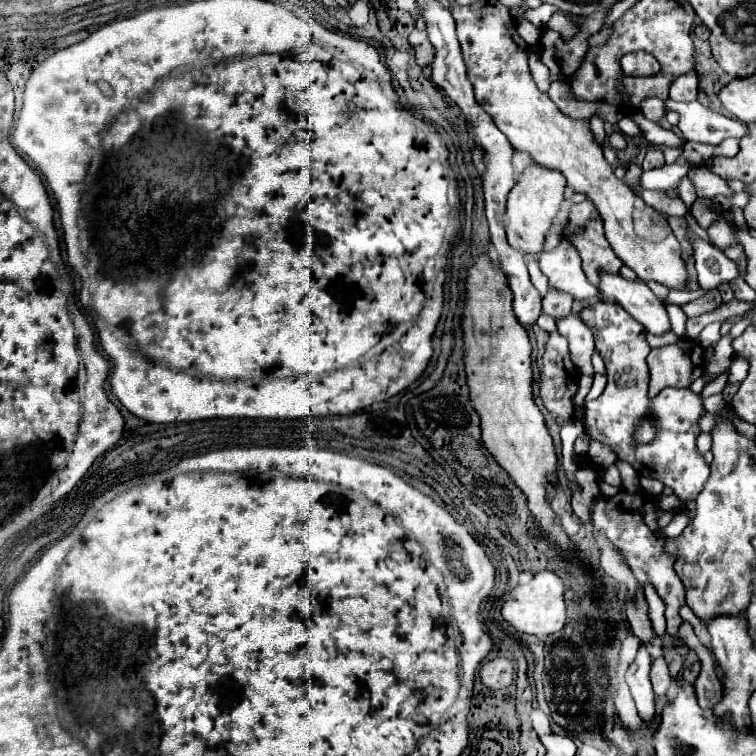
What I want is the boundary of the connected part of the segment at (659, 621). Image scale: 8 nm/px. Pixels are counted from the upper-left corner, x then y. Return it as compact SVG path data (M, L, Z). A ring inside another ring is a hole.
M645 584L643 588L645 588L645 598L649 602L649 618L653 622L655 636L659 640L663 640L663 636L665 636L665 616L663 616L665 608L663 608L663 602L659 600L659 596L655 596L655 590L651 588L651 584Z

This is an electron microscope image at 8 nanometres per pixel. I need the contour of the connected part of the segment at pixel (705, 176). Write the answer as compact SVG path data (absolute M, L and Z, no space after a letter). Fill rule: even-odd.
M703 164L701 166L693 166L687 176L691 178L691 182L693 182L699 198L705 198L705 196L707 198L713 198L715 192L717 192L717 196L725 196L725 198L729 198L729 196L735 194L729 188L727 180L723 180L717 174L711 174L711 170L707 166L703 166Z

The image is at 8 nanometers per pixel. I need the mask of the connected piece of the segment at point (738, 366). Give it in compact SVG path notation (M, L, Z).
M737 356L731 364L731 374L729 374L729 382L743 382L745 376L747 376L747 370L749 370L749 360L747 358L741 358Z

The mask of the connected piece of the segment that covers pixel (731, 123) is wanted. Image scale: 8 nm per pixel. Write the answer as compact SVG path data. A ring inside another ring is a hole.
M667 98L665 112L677 112L681 116L679 130L685 140L719 144L727 136L742 137L747 134L747 126L743 122L735 122L733 118L711 112L699 102L675 102Z

